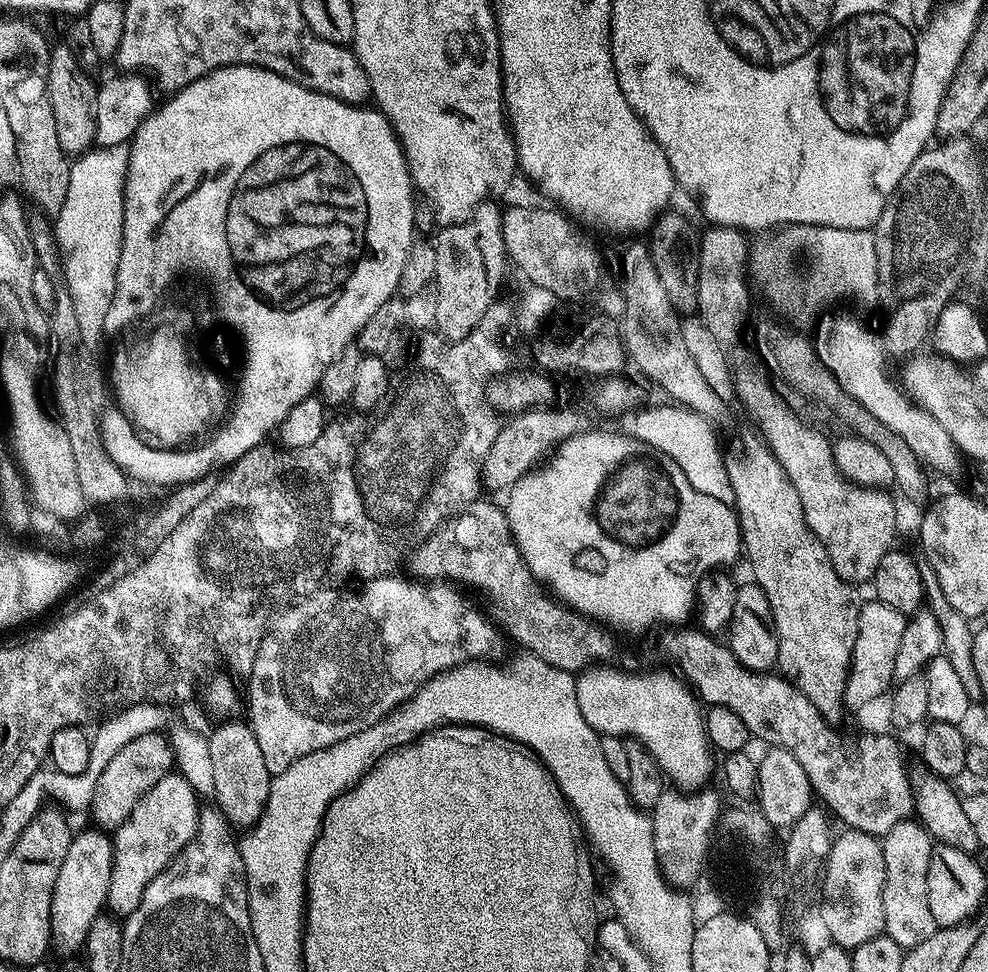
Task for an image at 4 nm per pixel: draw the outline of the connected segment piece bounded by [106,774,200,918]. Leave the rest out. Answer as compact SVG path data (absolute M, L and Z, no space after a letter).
M169 774L162 778L130 810L130 818L115 829L112 836L112 869L108 886L107 911L116 918L126 918L138 910L146 886L192 840L200 817L198 795L182 775Z

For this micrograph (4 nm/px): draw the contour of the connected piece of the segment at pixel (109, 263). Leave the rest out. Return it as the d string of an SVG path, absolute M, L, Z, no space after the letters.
M128 144L98 146L81 153L71 163L66 202L62 202L62 210L54 217L62 284L70 294L82 338L88 346L101 343L106 310L110 308L116 289L118 258L122 254L124 182L128 164Z

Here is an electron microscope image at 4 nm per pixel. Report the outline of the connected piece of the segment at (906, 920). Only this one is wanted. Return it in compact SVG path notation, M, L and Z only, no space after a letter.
M909 818L898 822L882 838L886 862L886 882L882 894L882 910L886 910L884 931L905 950L918 946L938 929L930 914L926 878L934 841L923 824Z

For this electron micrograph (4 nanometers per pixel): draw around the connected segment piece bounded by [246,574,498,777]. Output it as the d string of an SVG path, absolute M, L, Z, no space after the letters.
M396 574L378 576L369 580L357 592L348 590L321 590L297 599L291 606L285 607L280 617L277 615L271 621L270 627L264 633L262 642L258 646L258 654L254 658L252 673L246 678L248 684L248 716L247 723L254 730L254 738L258 738L258 746L262 750L262 759L266 761L266 770L277 776L286 770L286 766L294 766L298 758L306 758L306 754L314 754L314 750L326 750L326 746L334 746L334 742L342 742L370 726L374 726L384 716L389 716L395 708L399 708L404 701L410 699L420 689L421 684L432 679L439 672L447 668L456 668L459 664L466 664L469 660L487 657L492 643L498 637L497 629L491 619L483 611L480 612L463 596L463 591L449 586L444 582L417 582L415 579L399 580Z

